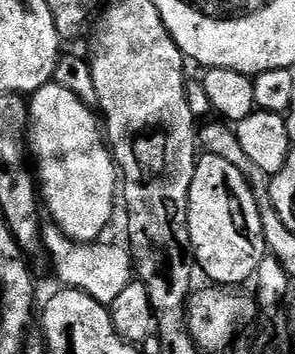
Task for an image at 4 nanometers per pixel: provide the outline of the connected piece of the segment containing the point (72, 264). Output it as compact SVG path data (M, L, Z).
M49 227L43 233L43 249L53 260L53 269L62 286L78 289L91 295L96 301L108 303L134 280L133 263L128 248L102 243L82 243L66 237L60 229Z

